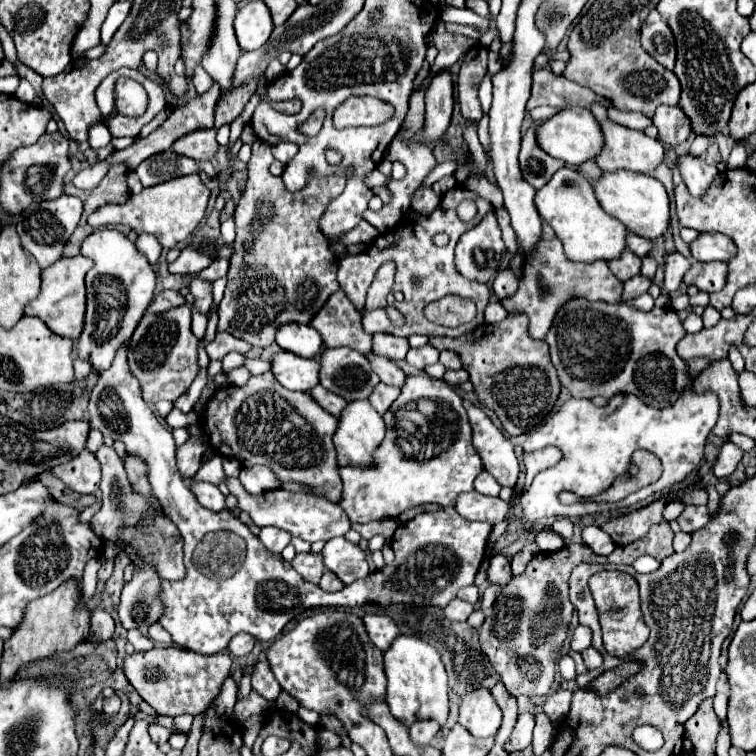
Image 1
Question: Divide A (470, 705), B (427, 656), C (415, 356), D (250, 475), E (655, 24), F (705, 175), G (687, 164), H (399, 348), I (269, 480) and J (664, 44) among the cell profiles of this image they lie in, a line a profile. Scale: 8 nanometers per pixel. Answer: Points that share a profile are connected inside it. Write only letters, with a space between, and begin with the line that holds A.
A
B
C
D I
E J
F G
H

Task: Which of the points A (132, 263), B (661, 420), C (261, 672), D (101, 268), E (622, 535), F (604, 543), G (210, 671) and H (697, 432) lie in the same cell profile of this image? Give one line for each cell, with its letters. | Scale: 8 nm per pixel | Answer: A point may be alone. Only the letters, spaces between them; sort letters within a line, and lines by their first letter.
A D
B H
C
E
F
G

